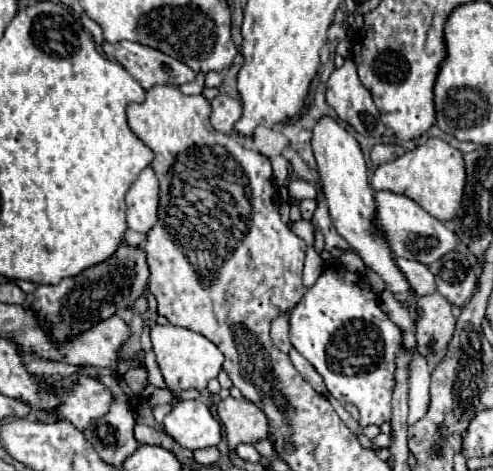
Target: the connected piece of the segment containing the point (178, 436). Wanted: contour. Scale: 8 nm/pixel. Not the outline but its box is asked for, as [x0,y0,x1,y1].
[164,400,222,450]

